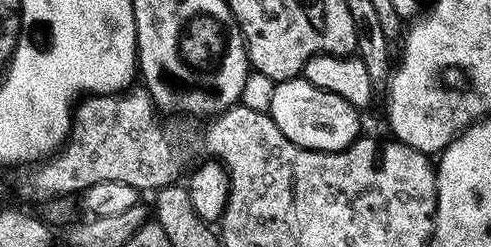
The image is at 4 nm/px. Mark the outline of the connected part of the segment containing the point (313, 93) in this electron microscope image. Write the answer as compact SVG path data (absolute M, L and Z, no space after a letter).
M301 78L275 83L269 108L271 118L292 142L305 148L336 152L346 148L356 138L359 109L353 108L340 94L317 88Z

